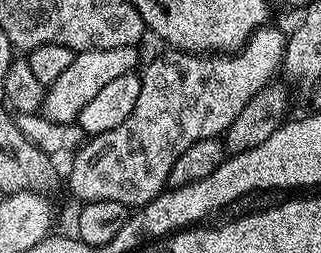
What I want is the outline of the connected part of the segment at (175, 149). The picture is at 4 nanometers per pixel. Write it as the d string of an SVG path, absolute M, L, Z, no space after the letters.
M265 26L258 29L254 35L248 39L247 44L238 52L231 54L197 54L194 52L182 52L179 50L165 51L165 56L160 56L157 60L152 60L148 65L145 63L142 68L140 81L142 82L142 94L138 94L138 103L134 105L134 110L130 114L130 118L126 118L126 122L122 122L122 126L114 126L114 130L106 130L106 134L98 134L91 137L87 142L80 145L78 151L71 157L72 173L68 176L68 184L72 187L72 192L77 196L80 202L122 202L128 205L129 209L135 210L143 205L149 204L153 198L159 196L161 192L168 188L168 179L170 178L170 170L174 166L174 162L178 162L181 154L186 154L186 150L190 150L190 146L194 142L202 142L219 137L227 132L230 122L234 122L234 118L238 118L238 113L242 110L242 106L246 106L246 102L250 102L250 98L258 90L262 90L267 84L273 83L275 72L281 71L284 62L284 48L288 45L288 37L285 29L272 28L273 26Z

